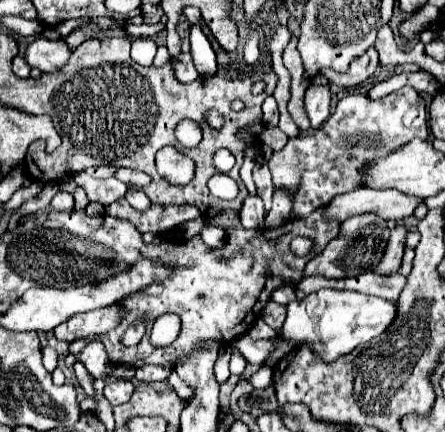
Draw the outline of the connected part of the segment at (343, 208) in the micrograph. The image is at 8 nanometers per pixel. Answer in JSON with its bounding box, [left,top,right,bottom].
[325,188,421,220]

